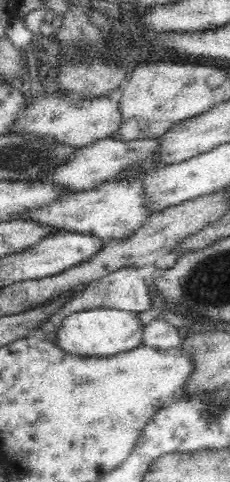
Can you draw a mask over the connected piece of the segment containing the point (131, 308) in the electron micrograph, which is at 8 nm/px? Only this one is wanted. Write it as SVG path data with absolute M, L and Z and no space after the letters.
M126 266L119 269L118 272L112 272L106 277L94 280L87 285L76 289L74 299L70 299L60 311L52 317L52 323L56 327L60 327L62 321L78 311L89 311L92 309L118 309L124 312L143 312L151 309L152 303L150 301L150 295L148 294L148 287L144 280L136 272L137 268L134 266Z

